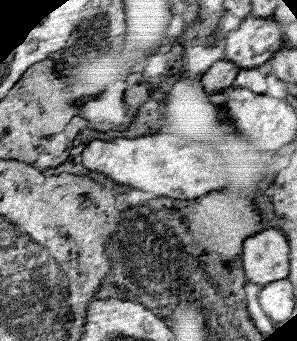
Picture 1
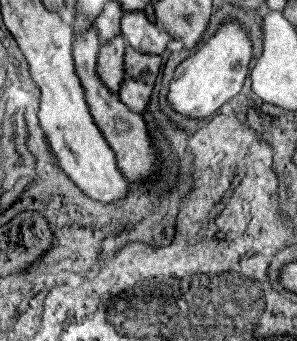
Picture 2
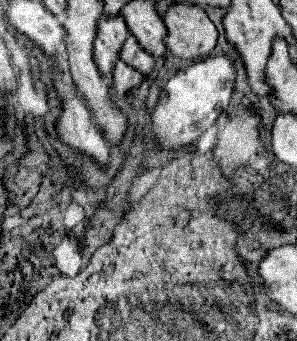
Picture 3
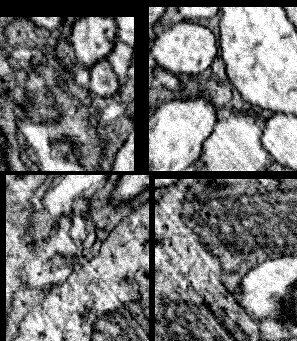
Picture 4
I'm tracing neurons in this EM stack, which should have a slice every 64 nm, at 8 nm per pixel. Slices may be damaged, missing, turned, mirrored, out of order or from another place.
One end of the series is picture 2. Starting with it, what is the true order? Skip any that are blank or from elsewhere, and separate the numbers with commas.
2, 3, 4, 1

